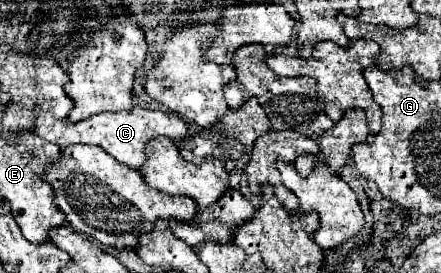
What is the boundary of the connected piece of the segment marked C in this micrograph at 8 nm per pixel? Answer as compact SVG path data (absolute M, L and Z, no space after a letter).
M134 106L128 112L102 112L102 114L94 114L88 120L70 124L68 120L58 120L52 114L44 114L40 112L36 118L36 132L40 138L44 138L46 142L54 142L60 148L66 146L74 146L74 144L96 144L100 148L104 148L110 156L114 156L118 162L134 168L134 170L142 170L142 166L146 164L146 150L148 150L148 142L152 142L156 136L166 136L168 140L172 140L174 144L180 144L182 140L186 140L188 134L188 124L174 116L174 114L166 114L160 110L144 110L140 106Z

